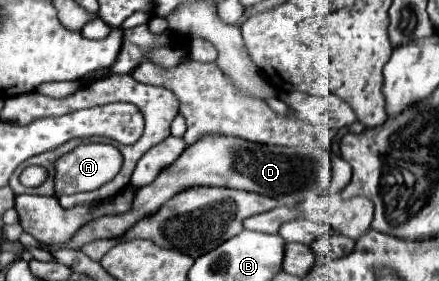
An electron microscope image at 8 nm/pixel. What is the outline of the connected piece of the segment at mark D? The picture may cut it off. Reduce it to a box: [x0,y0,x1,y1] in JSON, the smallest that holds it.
[42,136,318,254]

